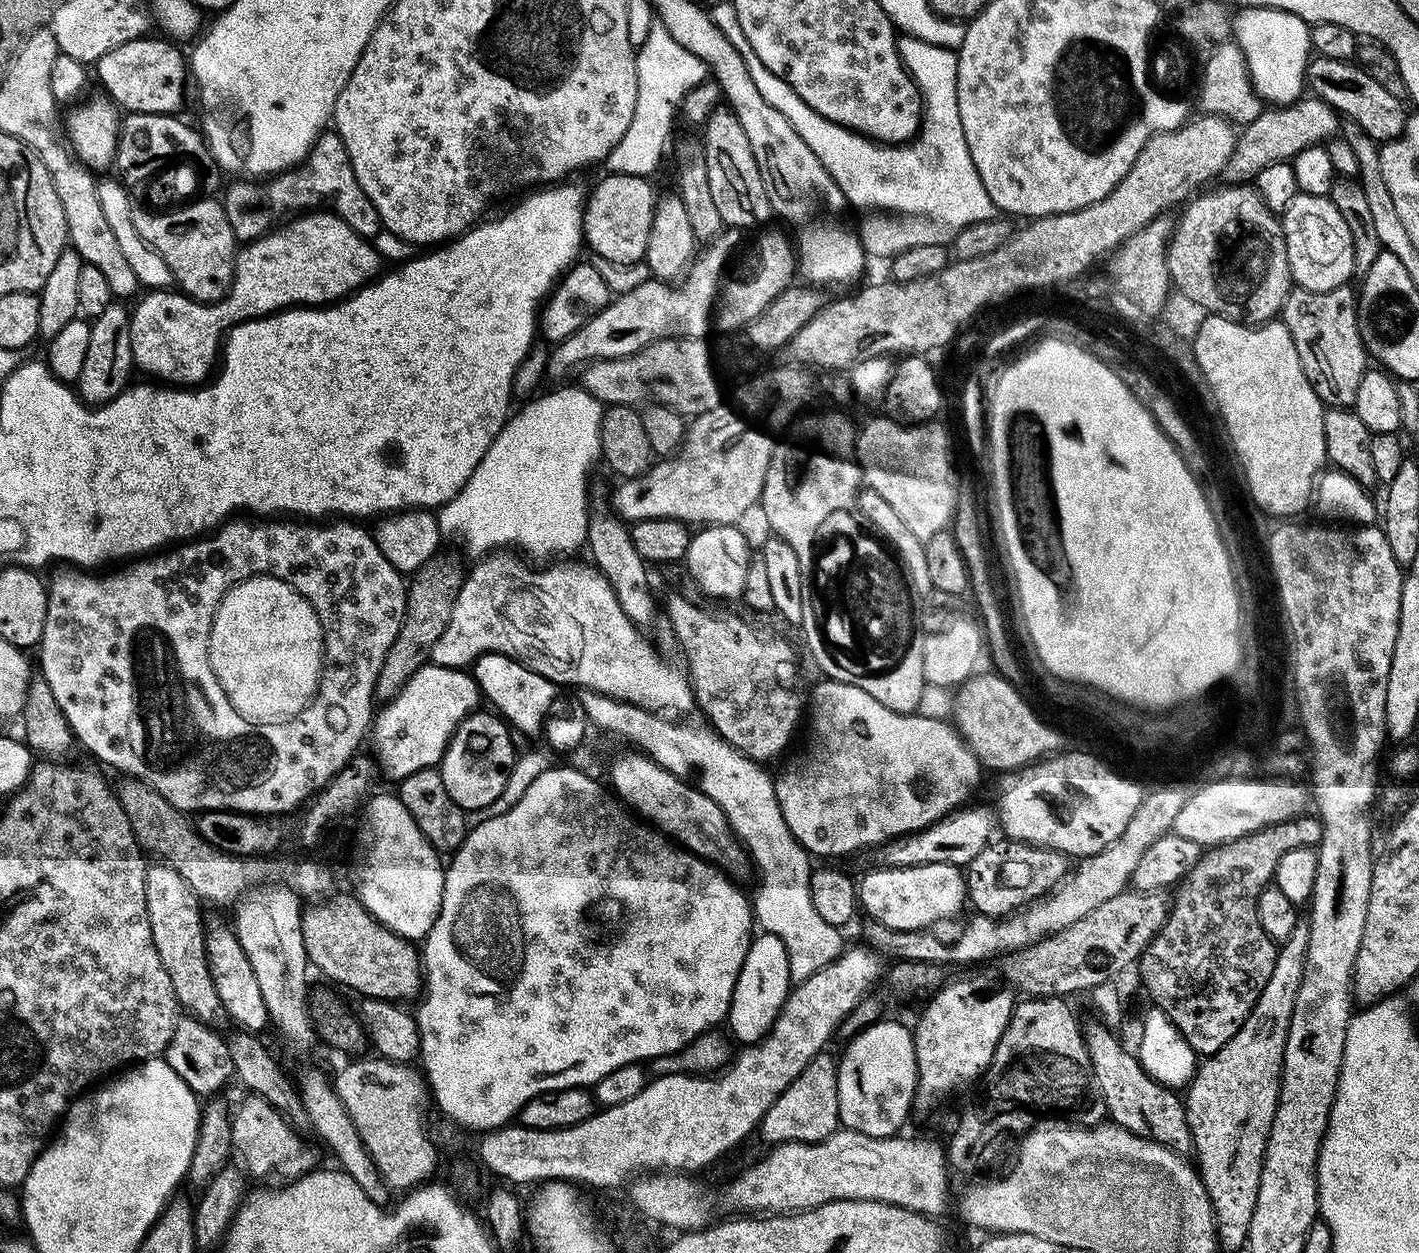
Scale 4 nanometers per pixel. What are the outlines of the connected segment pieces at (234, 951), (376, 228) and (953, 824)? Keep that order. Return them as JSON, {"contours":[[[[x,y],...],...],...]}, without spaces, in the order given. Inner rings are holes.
{"contours":[[[[212,928],[207,929],[204,946],[208,955],[208,969],[214,990],[218,990],[220,1007],[223,1015],[233,1020],[237,1029],[260,1034],[264,1027],[269,1027],[269,1018],[266,1005],[262,1000],[261,988],[258,987],[257,979],[254,978],[253,967],[249,959],[242,956],[242,947],[238,938],[233,935],[233,929]]],[[[334,130],[321,132],[303,165],[300,188],[312,200],[317,200],[317,205],[327,206],[335,215],[343,219],[349,226],[363,238],[373,238],[382,232],[378,210],[366,198],[358,178],[354,174],[354,166],[350,162],[350,154],[342,142],[342,138]]],[[[961,806],[954,812],[948,812],[930,826],[917,832],[908,832],[904,836],[895,836],[885,844],[871,849],[873,865],[876,868],[913,868],[927,864],[955,864],[967,866],[982,850],[993,843],[998,832],[998,817],[991,807],[968,808]]]]}

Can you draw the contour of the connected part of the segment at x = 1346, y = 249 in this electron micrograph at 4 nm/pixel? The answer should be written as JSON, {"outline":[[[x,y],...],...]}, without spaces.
{"outline":[[[1297,191],[1295,198],[1284,208],[1282,223],[1284,225],[1284,241],[1286,242],[1286,254],[1292,271],[1292,280],[1299,287],[1301,284],[1308,292],[1322,294],[1326,290],[1334,290],[1338,286],[1348,284],[1351,281],[1350,278],[1353,278],[1356,271],[1354,238],[1351,237],[1349,227],[1346,226],[1342,214],[1338,214],[1338,206],[1334,206],[1331,198]]]}

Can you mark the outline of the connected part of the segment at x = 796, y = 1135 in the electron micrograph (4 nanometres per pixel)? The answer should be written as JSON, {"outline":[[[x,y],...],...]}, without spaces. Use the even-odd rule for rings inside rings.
{"outline":[[[825,1050],[818,1053],[812,1061],[786,1086],[786,1090],[766,1110],[760,1119],[758,1136],[765,1140],[765,1145],[777,1144],[817,1144],[830,1134],[834,1134],[841,1127],[840,1107],[838,1106],[838,1074],[837,1057]]]}

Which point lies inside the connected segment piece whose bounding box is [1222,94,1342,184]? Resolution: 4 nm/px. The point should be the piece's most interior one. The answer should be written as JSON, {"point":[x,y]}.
{"point":[1278,134]}

